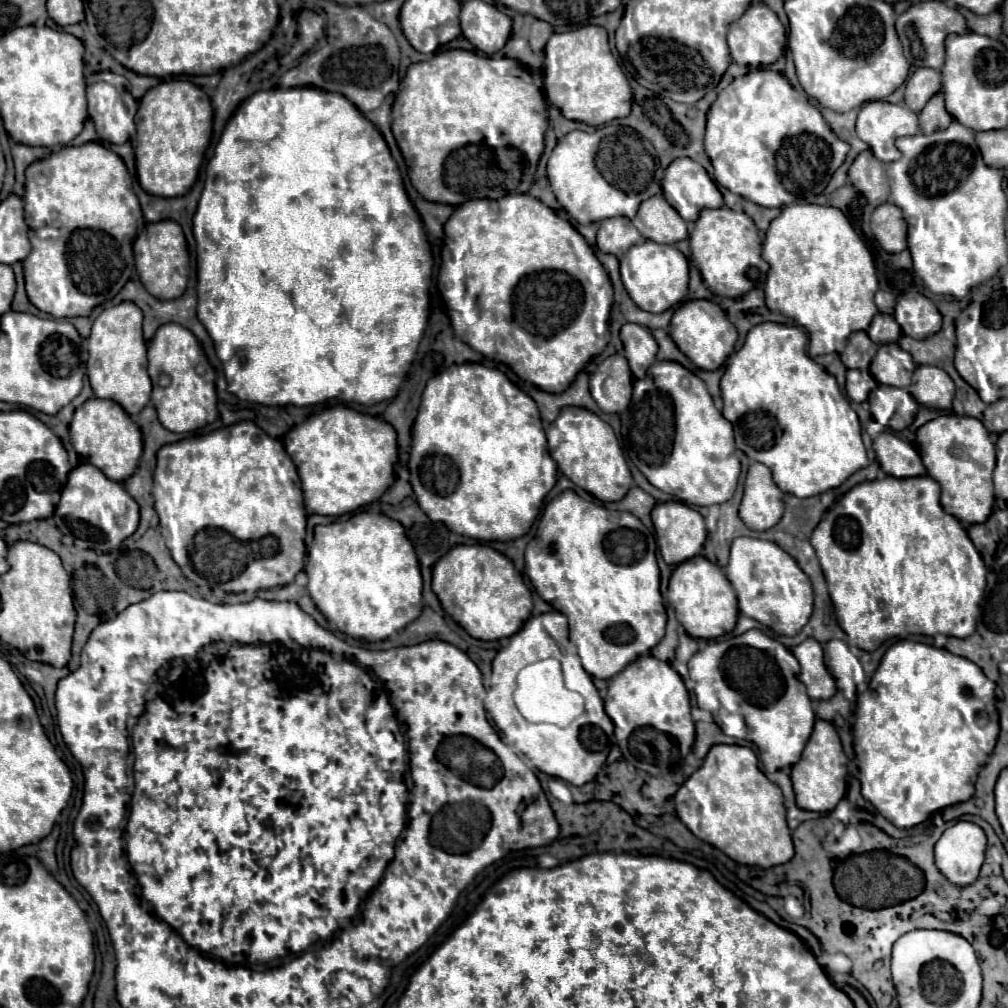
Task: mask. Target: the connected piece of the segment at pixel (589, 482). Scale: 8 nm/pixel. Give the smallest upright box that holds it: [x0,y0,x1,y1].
[548,407,632,501]

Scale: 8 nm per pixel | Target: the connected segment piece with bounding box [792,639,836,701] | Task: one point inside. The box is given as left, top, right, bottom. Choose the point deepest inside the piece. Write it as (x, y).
(820, 684)

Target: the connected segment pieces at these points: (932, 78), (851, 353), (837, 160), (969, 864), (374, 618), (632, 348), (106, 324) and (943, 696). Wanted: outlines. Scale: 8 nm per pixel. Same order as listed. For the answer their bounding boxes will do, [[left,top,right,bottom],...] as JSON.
[[904,67,942,113],[842,331,876,369],[704,69,848,207],[934,821,986,887],[306,513,422,641],[620,323,658,379],[86,301,152,415],[853,641,1000,829]]

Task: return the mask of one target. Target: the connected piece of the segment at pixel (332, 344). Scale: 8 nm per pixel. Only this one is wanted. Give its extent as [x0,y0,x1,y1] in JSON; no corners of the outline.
[192,87,433,405]

